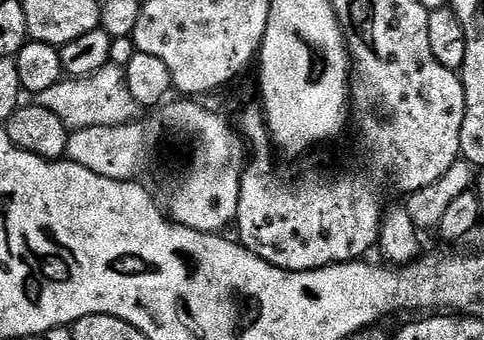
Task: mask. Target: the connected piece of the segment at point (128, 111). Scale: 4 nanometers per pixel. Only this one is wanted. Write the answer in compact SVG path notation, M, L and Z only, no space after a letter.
M108 63L91 75L61 79L53 87L38 94L37 101L57 115L71 131L85 127L128 124L139 111L139 106L129 93L124 70L120 64L117 66L115 63Z

